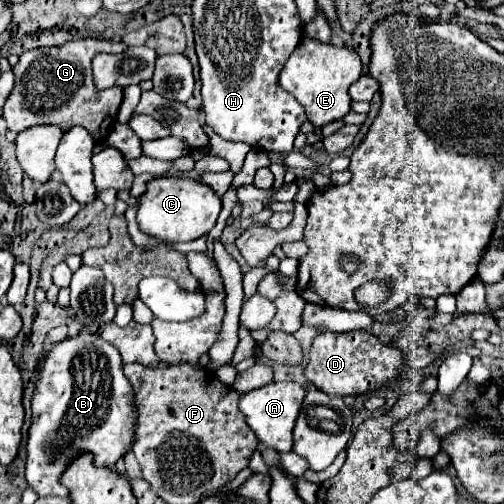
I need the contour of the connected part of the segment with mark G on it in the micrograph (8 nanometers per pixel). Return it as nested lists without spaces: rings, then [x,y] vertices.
[[[77,39],[61,47],[41,47],[25,51],[19,57],[19,63],[13,67],[15,89],[9,95],[3,107],[3,119],[7,127],[15,133],[29,129],[33,125],[59,125],[63,131],[69,131],[75,125],[81,125],[89,131],[95,141],[101,141],[109,135],[111,127],[117,123],[119,105],[123,99],[121,87],[111,87],[99,91],[93,85],[91,61],[97,53],[123,53],[125,43],[101,41],[101,39]]]

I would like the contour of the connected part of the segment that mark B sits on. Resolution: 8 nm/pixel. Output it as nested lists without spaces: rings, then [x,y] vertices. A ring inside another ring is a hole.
[[[79,333],[75,337],[67,337],[57,345],[51,345],[41,359],[37,361],[37,383],[33,393],[33,423],[29,429],[27,443],[27,483],[33,487],[39,497],[67,497],[69,489],[61,485],[61,475],[69,463],[73,463],[79,455],[91,453],[95,467],[113,467],[125,453],[131,451],[135,441],[137,413],[133,387],[129,379],[123,375],[123,363],[119,351],[93,333]]]

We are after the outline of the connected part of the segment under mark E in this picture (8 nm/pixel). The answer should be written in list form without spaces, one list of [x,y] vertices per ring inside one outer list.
[[[303,37],[281,71],[281,87],[303,105],[307,119],[315,127],[325,127],[351,111],[351,97],[347,91],[349,85],[361,77],[361,71],[361,59],[351,47],[337,49],[331,43],[315,43],[311,37]]]

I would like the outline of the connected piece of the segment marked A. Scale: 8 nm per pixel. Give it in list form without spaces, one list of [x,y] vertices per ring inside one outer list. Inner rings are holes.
[[[291,381],[269,383],[261,389],[241,395],[239,409],[243,411],[247,425],[255,431],[257,439],[261,443],[265,443],[267,447],[283,453],[283,451],[291,451],[291,447],[293,447],[293,427],[295,427],[295,421],[297,421],[297,415],[299,415],[305,395],[307,395],[305,387],[301,387],[297,383],[291,383]]]

